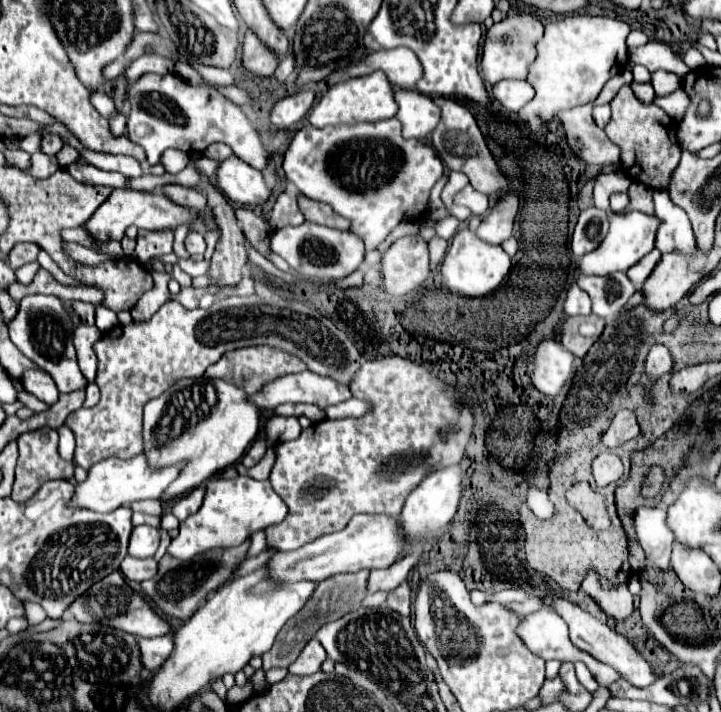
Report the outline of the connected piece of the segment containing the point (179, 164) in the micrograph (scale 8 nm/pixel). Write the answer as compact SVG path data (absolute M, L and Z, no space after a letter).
M168 149L168 151L162 153L162 161L160 163L166 167L168 173L178 173L178 171L182 171L190 163L190 157L184 151Z

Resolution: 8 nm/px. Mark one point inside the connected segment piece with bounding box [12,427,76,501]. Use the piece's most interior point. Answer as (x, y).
(39, 461)

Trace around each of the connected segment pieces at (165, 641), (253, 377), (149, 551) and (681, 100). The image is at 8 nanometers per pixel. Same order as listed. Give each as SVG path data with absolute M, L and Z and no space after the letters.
M167 634L152 639L138 639L142 647L142 665L148 671L158 671L174 649L173 636Z
M254 345L254 347L242 347L242 349L228 351L226 355L222 355L222 359L218 363L214 363L206 369L206 377L220 377L220 379L236 381L246 389L248 395L256 395L258 391L262 391L262 387L266 383L270 383L282 375L300 373L306 369L308 369L306 363L292 353L286 353L286 351L270 347L270 345Z
M140 525L140 527L132 529L128 553L132 557L146 559L146 557L152 557L156 553L158 543L160 543L160 529L152 527L152 525Z
M678 87L676 91L672 91L672 93L668 93L668 95L662 95L662 97L654 97L654 105L658 105L660 109L664 109L668 115L670 115L670 119L676 119L676 121L680 121L682 119L682 115L684 115L684 111L686 111L686 107L688 107L688 95L682 91L682 87Z

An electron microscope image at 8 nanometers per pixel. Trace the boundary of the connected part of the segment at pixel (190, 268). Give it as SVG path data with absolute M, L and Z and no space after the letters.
M180 259L178 265L190 275L190 277L200 277L200 275L208 275L210 271L210 261L192 261L192 259Z

